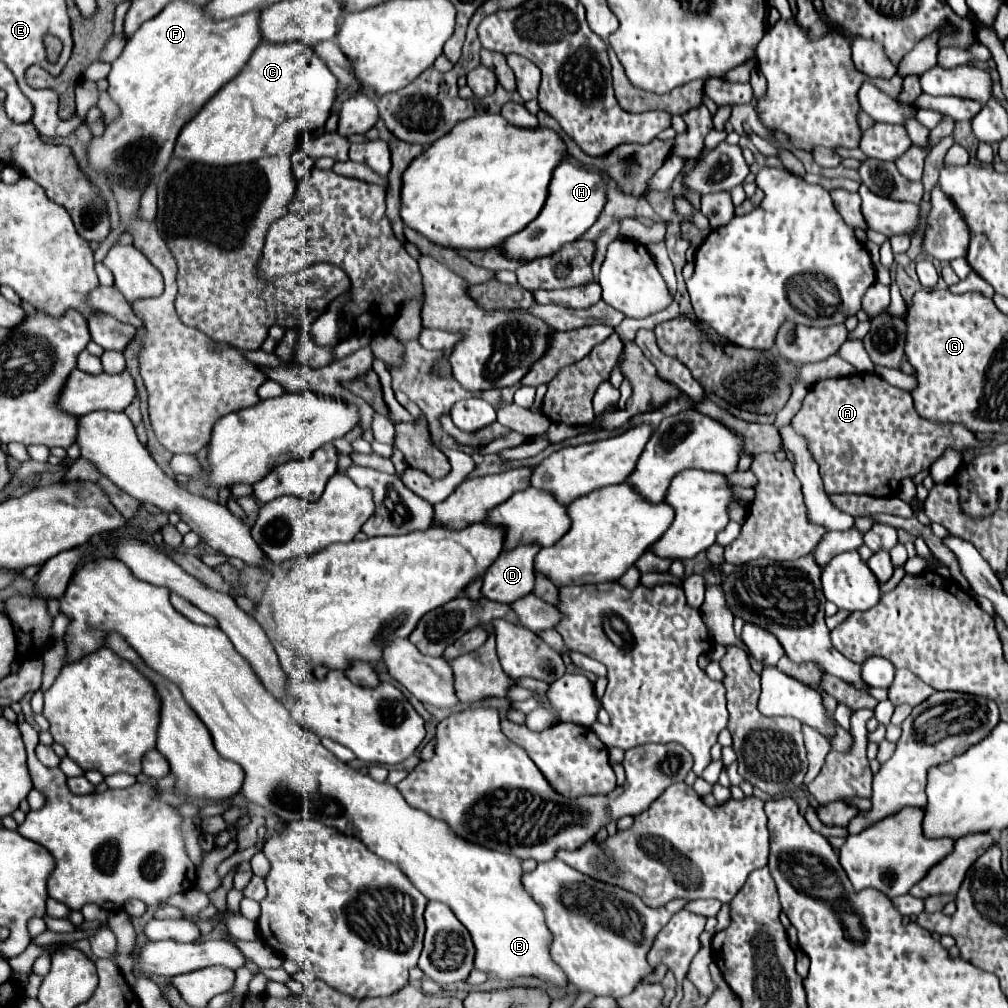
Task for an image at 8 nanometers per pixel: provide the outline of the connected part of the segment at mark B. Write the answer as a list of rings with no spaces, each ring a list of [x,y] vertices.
[[[87,561],[85,567],[77,571],[77,575],[73,575],[65,595],[61,597],[61,613],[71,617],[71,625],[65,633],[67,663],[79,661],[83,655],[103,647],[107,633],[121,633],[125,641],[131,643],[131,647],[141,655],[147,667],[167,677],[181,689],[185,701],[207,725],[219,755],[243,767],[245,783],[241,791],[247,801],[259,803],[267,811],[279,815],[285,823],[297,819],[315,819],[327,823],[343,835],[361,839],[361,843],[367,845],[367,849],[377,853],[381,859],[395,863],[429,901],[441,901],[449,905],[457,919],[469,929],[477,949],[475,969],[489,971],[499,979],[537,975],[559,987],[565,987],[565,973],[559,971],[559,967],[549,957],[547,947],[551,943],[551,933],[543,921],[543,911],[523,889],[521,861],[515,859],[515,855],[491,851],[487,847],[479,847],[479,843],[461,839],[461,835],[455,835],[455,831],[451,831],[449,823],[411,807],[393,785],[377,783],[371,777],[351,769],[347,763],[335,759],[335,755],[331,755],[331,751],[321,745],[321,739],[317,735],[313,735],[305,727],[299,727],[299,723],[291,719],[291,713],[283,707],[283,703],[277,701],[269,691],[265,691],[263,683],[259,681],[247,659],[243,659],[235,651],[235,647],[231,647],[227,635],[223,635],[219,627],[203,627],[187,621],[169,603],[169,593],[171,591],[167,587],[135,579],[129,567],[121,561]]]

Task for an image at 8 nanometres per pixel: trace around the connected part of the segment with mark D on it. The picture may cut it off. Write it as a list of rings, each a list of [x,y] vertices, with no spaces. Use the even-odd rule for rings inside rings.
[[[529,543],[527,547],[515,547],[515,551],[501,553],[483,575],[481,593],[487,599],[507,605],[531,593],[535,585],[533,563],[539,549],[539,543]]]

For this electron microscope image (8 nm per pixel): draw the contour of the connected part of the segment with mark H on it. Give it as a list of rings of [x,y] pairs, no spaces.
[[[561,163],[553,173],[547,203],[543,205],[537,219],[503,243],[507,255],[511,255],[511,259],[537,259],[555,253],[563,243],[577,241],[597,221],[605,203],[607,183],[601,173],[577,167],[573,163]]]

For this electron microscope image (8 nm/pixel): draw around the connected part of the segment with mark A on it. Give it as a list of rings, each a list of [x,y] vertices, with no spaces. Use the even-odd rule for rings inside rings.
[[[855,373],[855,375],[847,375],[847,377],[835,377],[835,379],[823,379],[823,381],[817,381],[811,385],[809,393],[805,395],[803,399],[803,407],[801,411],[793,417],[793,427],[797,433],[805,435],[809,439],[809,449],[811,453],[815,455],[815,461],[819,463],[821,467],[821,477],[823,477],[823,483],[825,483],[825,491],[827,493],[861,493],[861,495],[871,495],[871,497],[891,497],[891,495],[897,495],[899,493],[899,487],[901,487],[901,479],[905,477],[913,477],[917,475],[921,469],[927,469],[935,463],[935,459],[939,459],[943,455],[943,451],[947,447],[953,447],[957,451],[965,451],[965,449],[975,449],[975,447],[981,447],[981,443],[977,443],[975,435],[971,431],[967,431],[967,427],[963,427],[961,423],[935,423],[935,421],[927,421],[923,419],[915,407],[913,407],[913,397],[893,385],[889,385],[885,379],[881,379],[879,375],[875,373]]]

